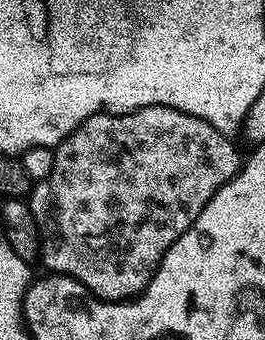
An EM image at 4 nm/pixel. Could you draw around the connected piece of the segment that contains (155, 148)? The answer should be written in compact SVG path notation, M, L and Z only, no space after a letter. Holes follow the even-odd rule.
M140 107L125 115L105 113L82 121L82 125L55 148L54 170L50 177L32 188L30 206L40 230L42 263L48 266L49 272L77 279L97 299L128 301L139 295L172 242L186 233L210 197L240 170L242 155L236 152L232 142L229 136L218 133L214 125L173 107ZM100 183L128 183L124 219L132 223L132 231L112 235L112 219L120 219L120 195L112 191L112 203L104 203L108 191L100 191ZM140 183L176 183L176 195L172 195L172 203L144 203L144 195L136 195L136 191L144 191Z

